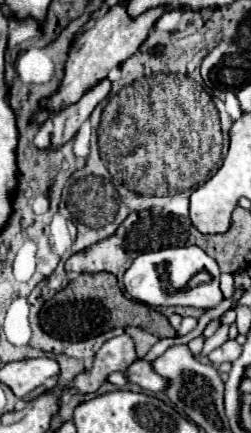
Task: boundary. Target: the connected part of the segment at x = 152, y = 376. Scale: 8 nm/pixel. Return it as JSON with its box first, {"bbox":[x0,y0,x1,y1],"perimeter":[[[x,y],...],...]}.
{"bbox":[124,359,166,393],"perimeter":[[[144,359],[134,361],[134,363],[124,371],[124,375],[128,377],[130,383],[136,383],[136,385],[140,385],[142,389],[148,389],[148,391],[152,391],[152,393],[158,393],[158,391],[164,391],[164,389],[166,389],[166,381],[164,381],[160,375],[156,375],[156,373],[152,371],[152,367],[148,365],[148,361],[144,361]]]}

